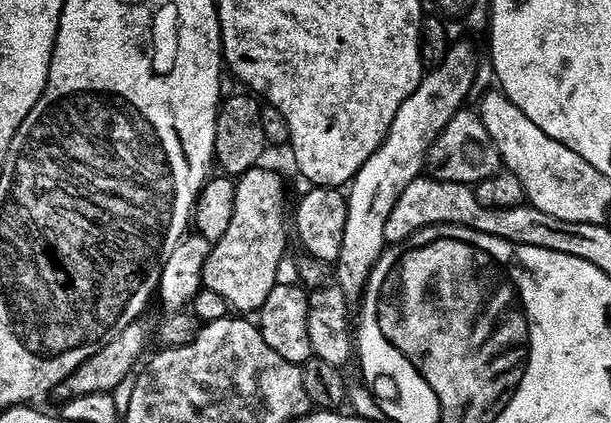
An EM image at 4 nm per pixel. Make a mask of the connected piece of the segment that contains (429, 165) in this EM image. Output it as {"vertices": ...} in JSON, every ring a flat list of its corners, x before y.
{"vertices":[[460,109,454,113,425,154,424,170,432,178,452,183,475,185,491,177,496,171,502,170,502,167,499,149,495,141,491,141,491,133,487,133,480,114,476,110]]}

